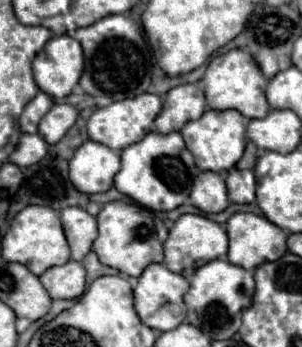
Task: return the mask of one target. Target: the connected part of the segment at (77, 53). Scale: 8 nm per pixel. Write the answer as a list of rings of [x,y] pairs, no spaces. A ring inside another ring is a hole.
[[[55,36],[33,60],[33,76],[45,94],[63,100],[83,74],[83,50],[71,36]]]

